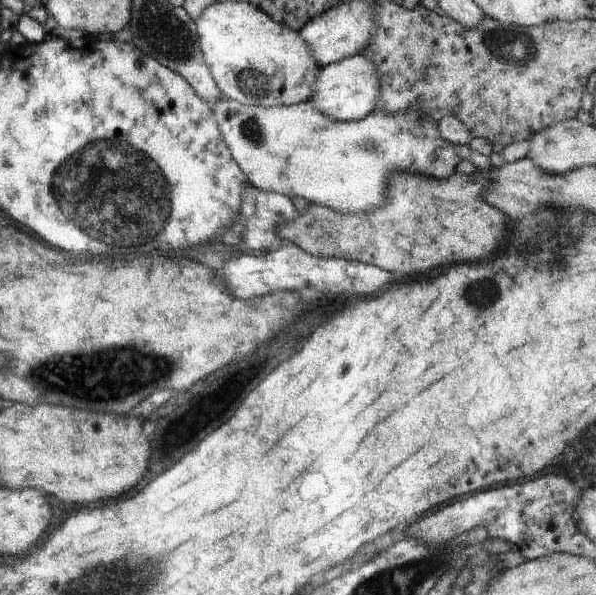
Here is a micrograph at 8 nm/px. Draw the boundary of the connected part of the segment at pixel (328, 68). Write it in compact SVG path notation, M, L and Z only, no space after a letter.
M357 54L321 67L315 84L315 95L308 102L330 118L342 122L354 122L365 119L374 110L380 89L381 80L375 64Z

